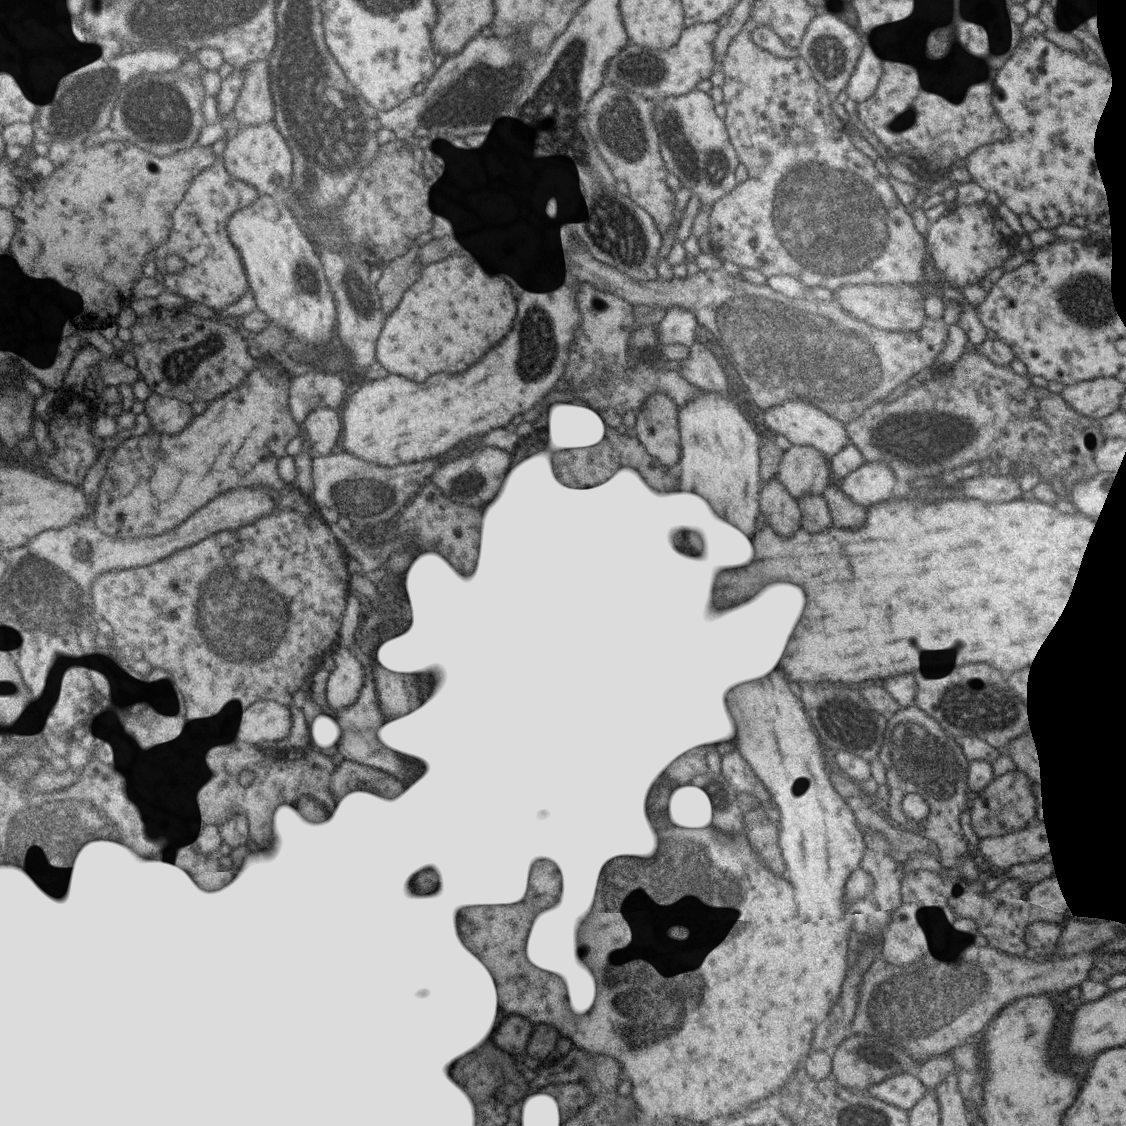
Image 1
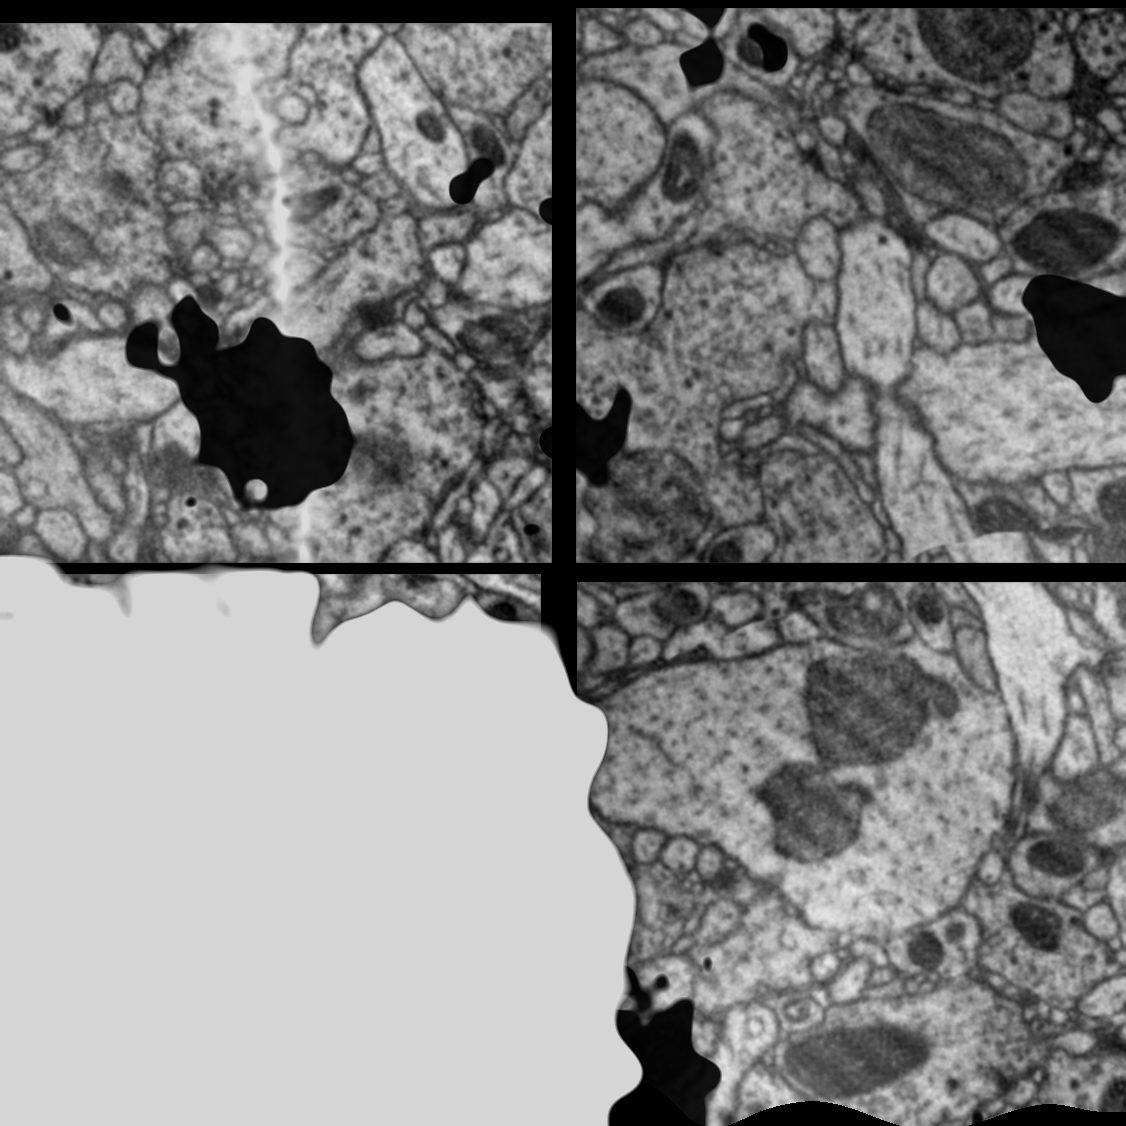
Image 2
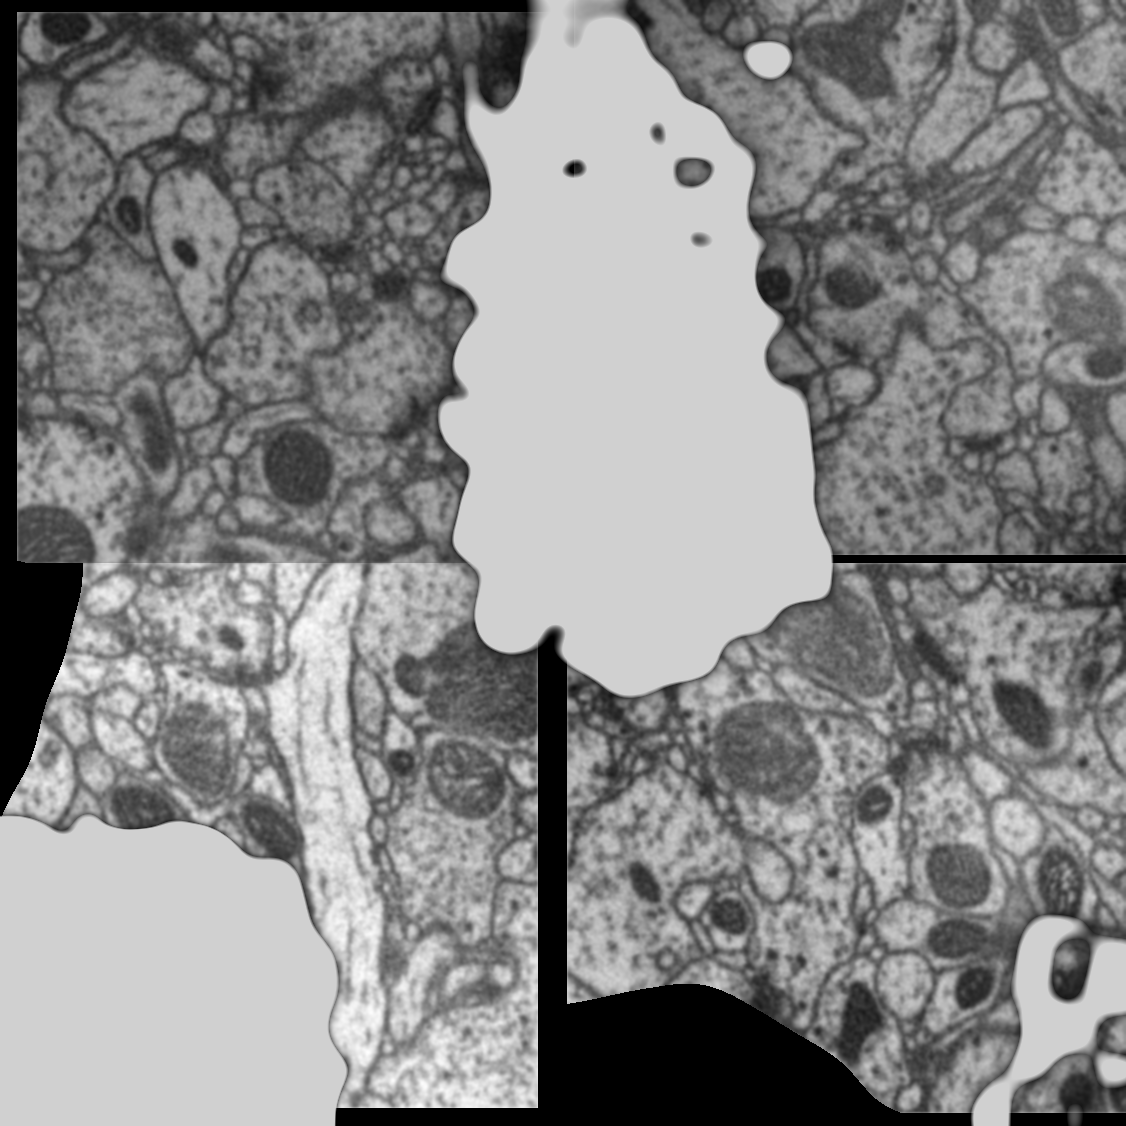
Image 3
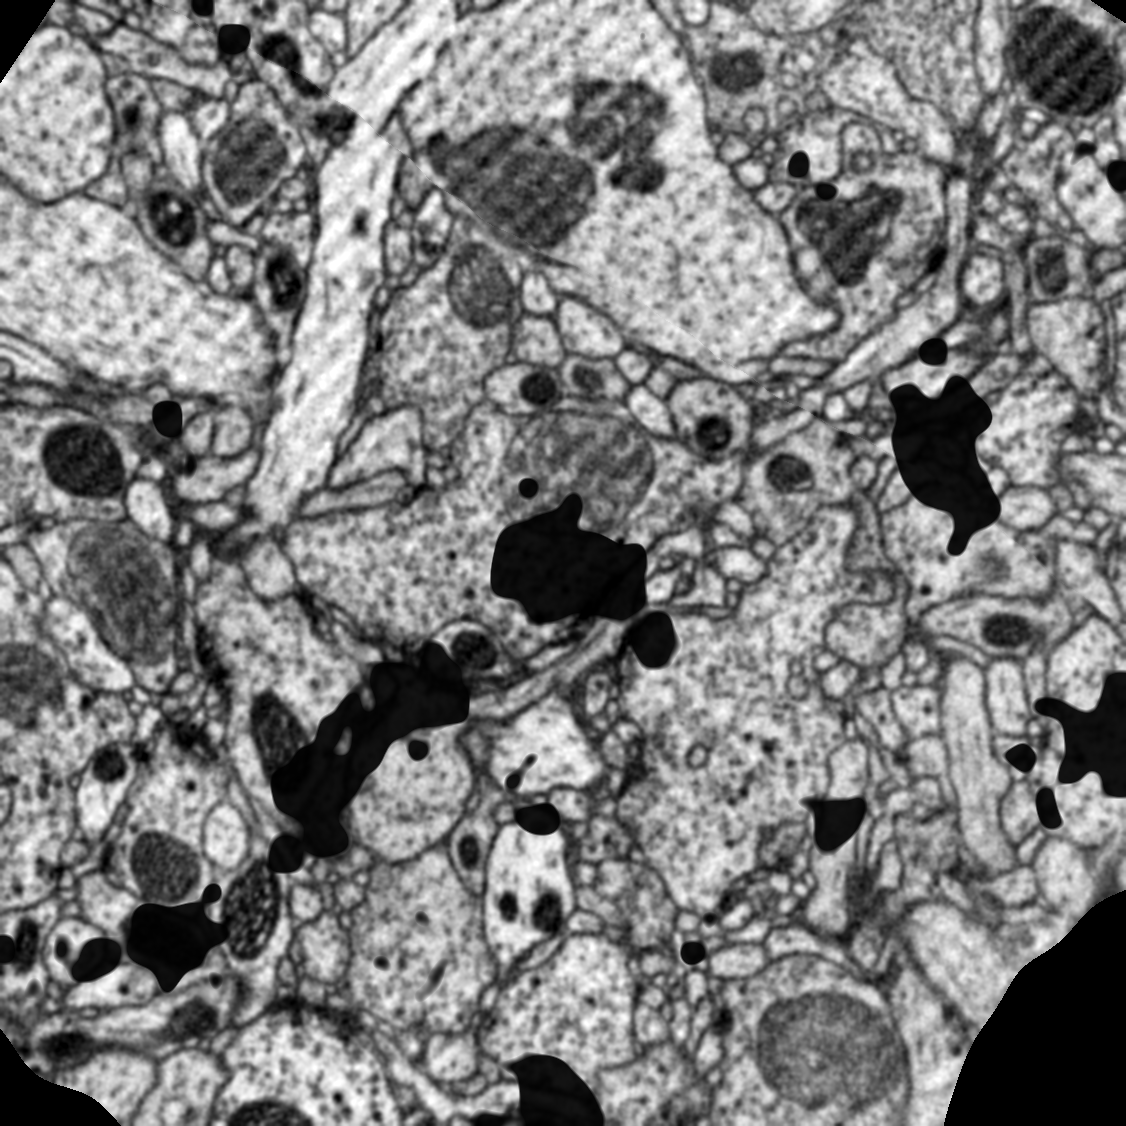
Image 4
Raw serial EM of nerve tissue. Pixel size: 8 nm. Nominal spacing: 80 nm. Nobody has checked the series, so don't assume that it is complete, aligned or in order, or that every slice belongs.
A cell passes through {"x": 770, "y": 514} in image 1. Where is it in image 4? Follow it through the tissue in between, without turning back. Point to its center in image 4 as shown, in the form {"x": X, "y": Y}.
{"x": 231, "y": 434}

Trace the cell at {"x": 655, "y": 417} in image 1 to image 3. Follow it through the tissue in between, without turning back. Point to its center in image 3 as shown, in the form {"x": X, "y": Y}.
{"x": 966, "y": 570}

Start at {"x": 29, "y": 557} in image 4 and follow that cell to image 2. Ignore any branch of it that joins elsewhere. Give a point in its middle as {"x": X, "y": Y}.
{"x": 1053, "y": 118}

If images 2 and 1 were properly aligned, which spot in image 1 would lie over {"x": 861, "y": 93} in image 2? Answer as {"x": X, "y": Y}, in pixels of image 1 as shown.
{"x": 715, "y": 283}

